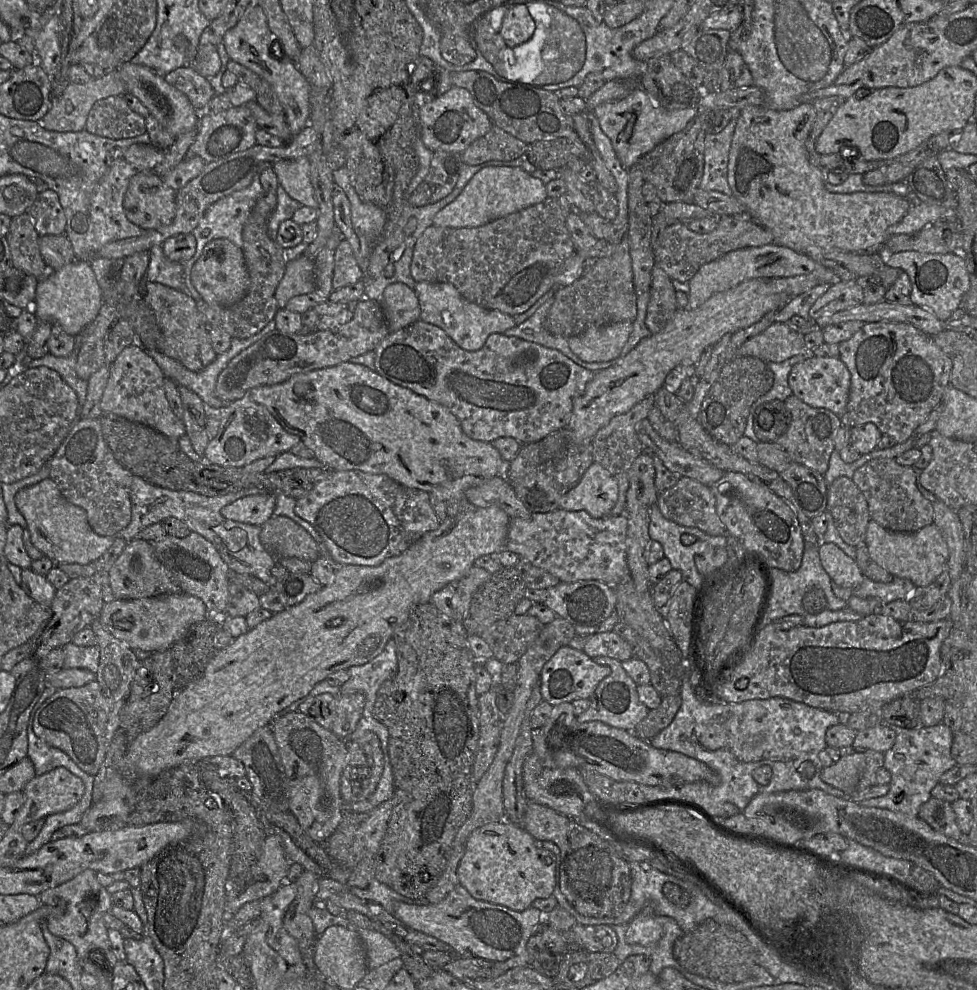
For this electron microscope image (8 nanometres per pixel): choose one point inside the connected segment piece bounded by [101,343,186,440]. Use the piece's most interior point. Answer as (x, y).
(135, 390)

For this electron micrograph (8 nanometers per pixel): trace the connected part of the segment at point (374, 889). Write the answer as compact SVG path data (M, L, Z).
M374 878L365 889L358 887L351 887L349 889L353 895L380 905L386 912L391 915L394 915L395 902L404 902L411 905L427 904L425 897L408 898L406 896L398 894L387 885L379 882L376 878Z

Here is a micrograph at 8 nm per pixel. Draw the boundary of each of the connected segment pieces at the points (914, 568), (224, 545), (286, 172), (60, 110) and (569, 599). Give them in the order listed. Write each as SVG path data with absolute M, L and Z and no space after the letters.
M871 519L867 526L865 542L873 561L894 577L910 580L915 587L932 583L944 571L949 559L947 542L934 523L917 532L894 532Z
M134 475L131 484L132 518L130 523L115 535L115 538L122 538L129 542L138 537L147 526L175 517L183 521L191 532L197 532L210 541L231 572L253 575L273 587L277 579L272 576L271 569L276 565L277 560L260 541L261 526L233 521L221 514L224 506L237 499L263 493L273 492L251 488L221 496L205 496L192 491L170 490L155 486Z
M308 157L283 160L273 163L279 184L296 201L304 206L318 210L318 202L310 180L310 163Z
M117 70L84 84L70 83L60 97L51 99L50 108L40 124L48 131L79 132L85 129L88 114L96 101L125 93L126 85Z
M597 580L560 582L547 589L544 604L574 626L594 626L616 612L615 589Z

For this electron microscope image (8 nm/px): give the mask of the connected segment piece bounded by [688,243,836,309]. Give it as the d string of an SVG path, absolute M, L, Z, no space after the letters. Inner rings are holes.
M772 243L761 247L746 247L734 250L714 261L704 264L688 282L690 287L688 308L696 309L712 295L727 291L750 279L775 279L778 277L793 277L811 273L817 276L820 281L823 281L824 284L832 284L836 281L836 275L832 269L788 247Z

